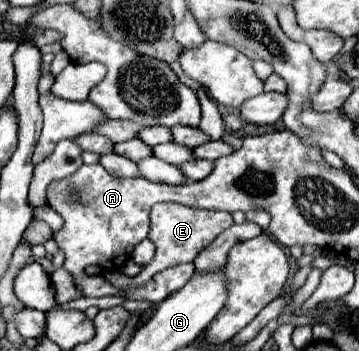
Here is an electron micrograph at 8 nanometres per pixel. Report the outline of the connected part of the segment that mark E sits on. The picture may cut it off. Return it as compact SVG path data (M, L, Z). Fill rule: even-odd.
M163 202L163 204L155 204L151 208L151 232L149 232L149 240L155 244L157 252L155 258L133 278L119 274L119 272L103 272L103 276L119 290L127 290L131 286L143 286L147 284L147 280L151 276L155 276L157 272L177 266L177 264L185 264L185 262L193 262L195 256L207 248L223 230L227 230L229 226L233 226L233 218L229 212L215 212L215 210L201 210L201 208L189 208L183 204L173 204L173 202Z

